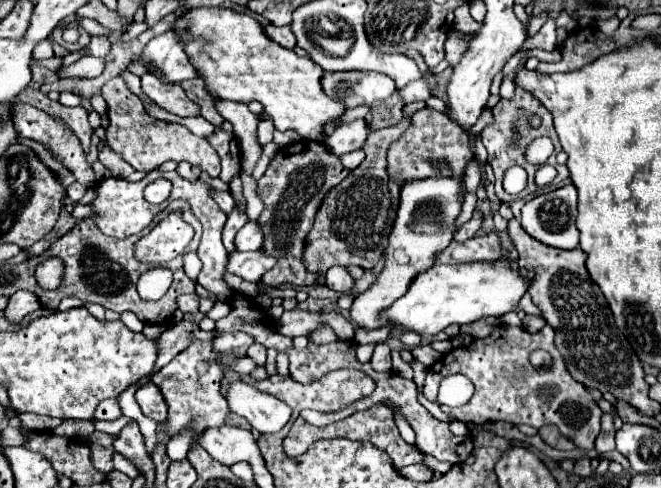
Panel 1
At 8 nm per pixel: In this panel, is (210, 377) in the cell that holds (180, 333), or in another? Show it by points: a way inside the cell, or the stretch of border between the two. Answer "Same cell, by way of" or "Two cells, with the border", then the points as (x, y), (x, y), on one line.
Two cells, with the border (151, 378), (162, 367), (168, 365), (180, 351), (184, 351), (193, 340), (198, 338), (199, 340), (211, 341)

